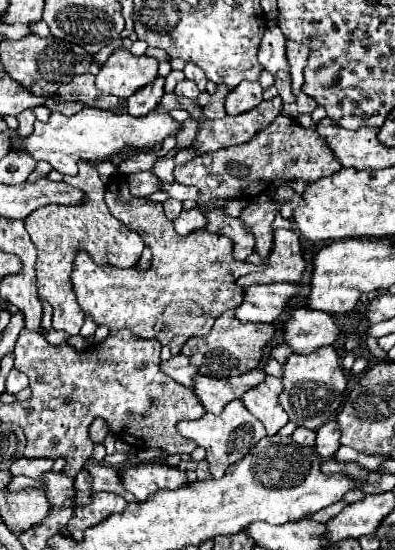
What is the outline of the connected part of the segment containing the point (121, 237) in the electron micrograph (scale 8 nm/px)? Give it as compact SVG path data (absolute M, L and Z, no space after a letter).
M80 160L78 176L64 176L63 181L81 189L86 196L80 204L74 206L44 206L24 218L26 230L38 248L38 262L36 262L36 276L38 276L38 294L42 300L48 300L54 308L52 328L64 330L66 334L78 334L80 326L84 324L84 312L80 310L72 284L70 272L74 254L78 248L86 250L96 264L112 264L118 268L136 266L140 254L144 250L144 242L138 234L128 230L118 218L114 218L104 201L106 186L98 176L98 170L92 162Z

